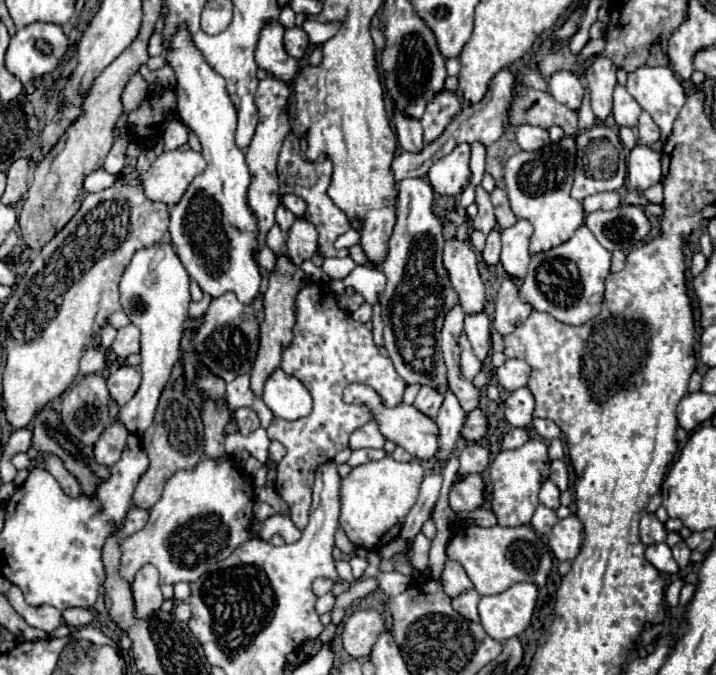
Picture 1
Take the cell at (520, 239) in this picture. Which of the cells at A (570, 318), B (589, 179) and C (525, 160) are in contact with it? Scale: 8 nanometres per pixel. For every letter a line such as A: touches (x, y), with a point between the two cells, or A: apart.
A: touches (528, 267)
B: apart
C: touches (532, 233)

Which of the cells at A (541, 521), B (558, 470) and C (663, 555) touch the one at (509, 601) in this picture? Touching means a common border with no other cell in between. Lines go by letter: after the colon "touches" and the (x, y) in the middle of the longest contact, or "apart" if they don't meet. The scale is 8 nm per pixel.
A: apart
B: apart
C: apart

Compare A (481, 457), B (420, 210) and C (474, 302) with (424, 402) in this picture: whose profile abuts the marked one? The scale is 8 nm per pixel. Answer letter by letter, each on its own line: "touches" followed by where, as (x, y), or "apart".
A: apart
B: touches (434, 385)
C: apart

